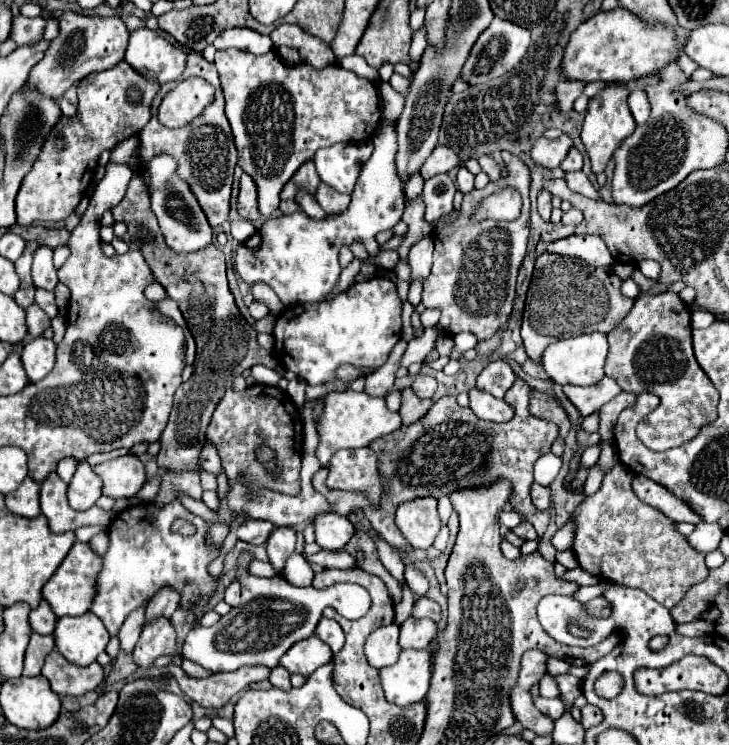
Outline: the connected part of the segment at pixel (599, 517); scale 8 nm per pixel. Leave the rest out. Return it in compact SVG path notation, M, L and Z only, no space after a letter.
M616 464L604 476L600 490L596 494L592 494L590 498L586 498L574 510L574 516L578 520L578 526L576 526L576 536L574 536L572 550L574 550L580 566L588 574L592 574L600 580L628 584L632 588L644 590L650 598L654 598L658 604L666 606L668 610L680 602L680 598L684 596L684 592L692 584L704 580L706 574L708 574L708 568L704 564L706 556L690 546L686 536L682 536L676 530L676 522L670 520L668 516L664 516L658 508L648 506L646 502L642 502L634 494L634 490L632 490L632 472L624 464Z

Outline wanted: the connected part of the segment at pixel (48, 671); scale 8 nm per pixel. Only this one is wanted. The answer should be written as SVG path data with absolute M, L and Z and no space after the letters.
M56 650L46 656L42 676L50 680L50 686L58 696L80 696L84 692L96 690L104 680L104 672L98 662L90 666L70 664Z

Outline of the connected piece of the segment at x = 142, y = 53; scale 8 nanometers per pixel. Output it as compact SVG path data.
M142 28L130 34L130 44L124 58L146 80L166 84L176 80L186 64L186 52L170 38Z

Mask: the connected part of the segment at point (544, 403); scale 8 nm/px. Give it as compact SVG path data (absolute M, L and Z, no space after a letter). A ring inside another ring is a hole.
M536 390L536 394L532 398L534 398L532 400L532 414L556 422L556 426L558 426L558 438L564 440L568 436L570 428L572 428L572 422L568 418L568 414L558 406L558 402L552 396L548 396L544 392Z

